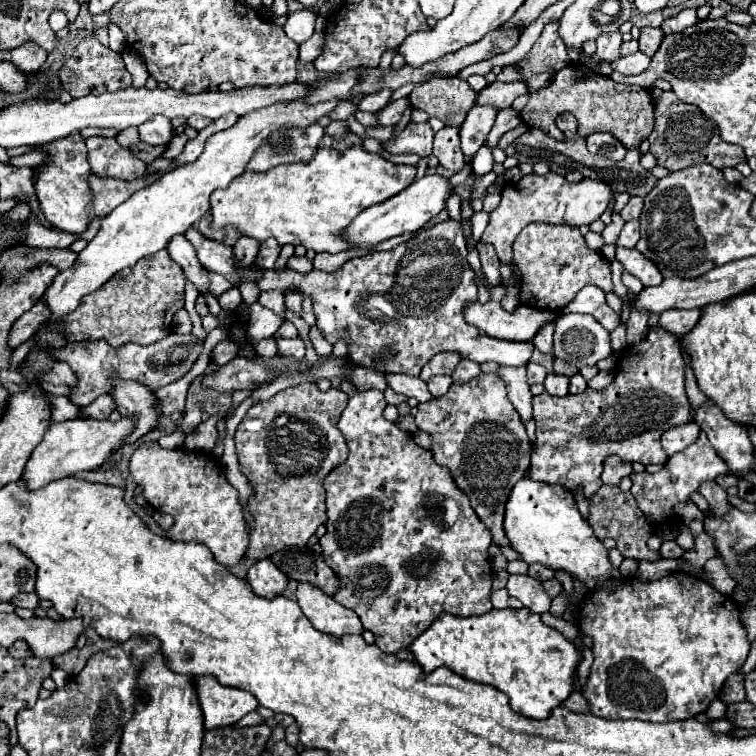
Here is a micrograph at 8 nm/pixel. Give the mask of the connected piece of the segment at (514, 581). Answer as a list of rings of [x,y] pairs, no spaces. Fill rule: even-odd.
[[[510,574],[506,590],[510,596],[518,598],[526,608],[530,608],[536,614],[544,614],[550,608],[550,596],[544,592],[542,584],[532,576]]]

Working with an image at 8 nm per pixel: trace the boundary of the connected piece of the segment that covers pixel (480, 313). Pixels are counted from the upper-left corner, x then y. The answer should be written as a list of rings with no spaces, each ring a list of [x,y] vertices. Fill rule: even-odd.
[[[468,302],[464,308],[464,320],[480,332],[500,340],[526,340],[530,342],[544,322],[554,322],[558,314],[550,310],[532,310],[530,306],[518,306],[514,312],[506,312],[500,302]]]

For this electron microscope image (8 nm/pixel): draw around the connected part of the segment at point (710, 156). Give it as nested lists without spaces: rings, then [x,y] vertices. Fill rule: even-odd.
[[[662,92],[658,98],[658,104],[654,108],[654,130],[648,136],[650,140],[650,152],[658,160],[660,166],[668,168],[670,172],[682,170],[700,162],[712,164],[714,168],[722,170],[728,166],[736,166],[744,160],[744,150],[740,146],[728,144],[720,138],[720,132],[712,120],[706,120],[706,116],[690,104],[680,102],[674,92]]]

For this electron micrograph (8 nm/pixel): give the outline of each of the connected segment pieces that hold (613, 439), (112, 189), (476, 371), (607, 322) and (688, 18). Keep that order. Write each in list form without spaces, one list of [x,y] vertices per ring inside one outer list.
[[[652,328],[640,344],[624,348],[616,366],[618,372],[608,388],[586,388],[582,394],[562,398],[548,392],[534,396],[536,444],[528,474],[538,482],[560,484],[572,494],[582,490],[590,502],[602,486],[600,472],[608,456],[616,454],[640,464],[666,464],[668,456],[660,444],[662,432],[692,420],[692,406],[684,392],[684,368],[678,336]]]
[[[90,176],[90,188],[94,192],[94,216],[106,216],[110,214],[118,204],[122,204],[126,198],[130,198],[134,194],[134,190],[140,190],[142,186],[146,186],[150,182],[142,182],[142,180],[132,180],[132,182],[124,182],[124,180],[102,180],[98,176]]]
[[[462,360],[460,364],[458,364],[458,368],[454,370],[454,374],[452,374],[452,380],[456,382],[456,384],[466,384],[466,382],[470,382],[472,378],[478,378],[482,374],[482,370],[480,370],[480,364],[476,364],[476,362],[472,362],[472,360]]]
[[[588,284],[584,286],[576,298],[562,308],[562,312],[580,312],[580,314],[590,314],[594,316],[608,332],[612,332],[620,324],[620,316],[606,304],[604,292],[598,290],[598,286]]]
[[[688,8],[688,10],[682,10],[680,14],[676,14],[676,16],[668,18],[668,20],[664,20],[660,28],[662,28],[664,34],[674,34],[674,32],[682,32],[684,28],[692,26],[696,20],[698,20],[698,18],[696,18],[696,10]]]

